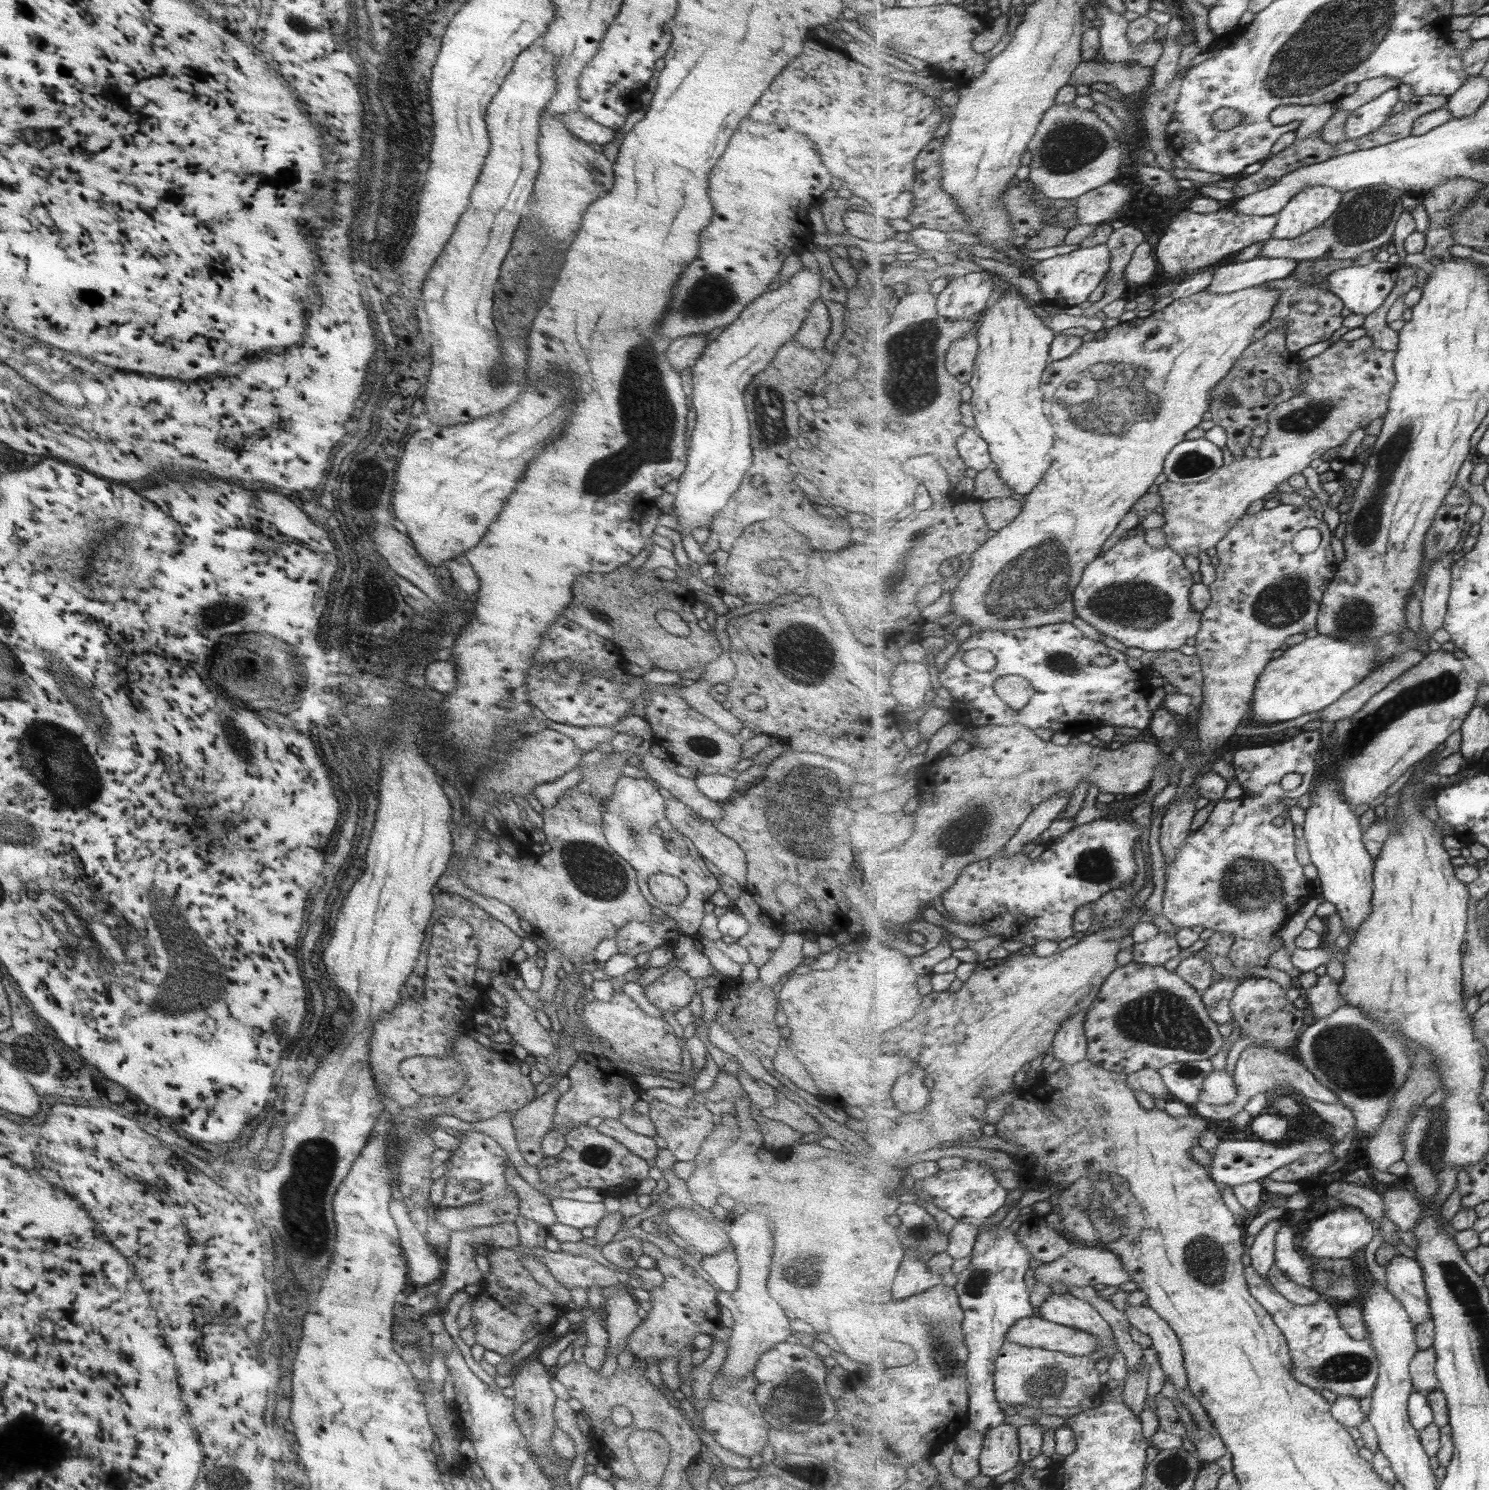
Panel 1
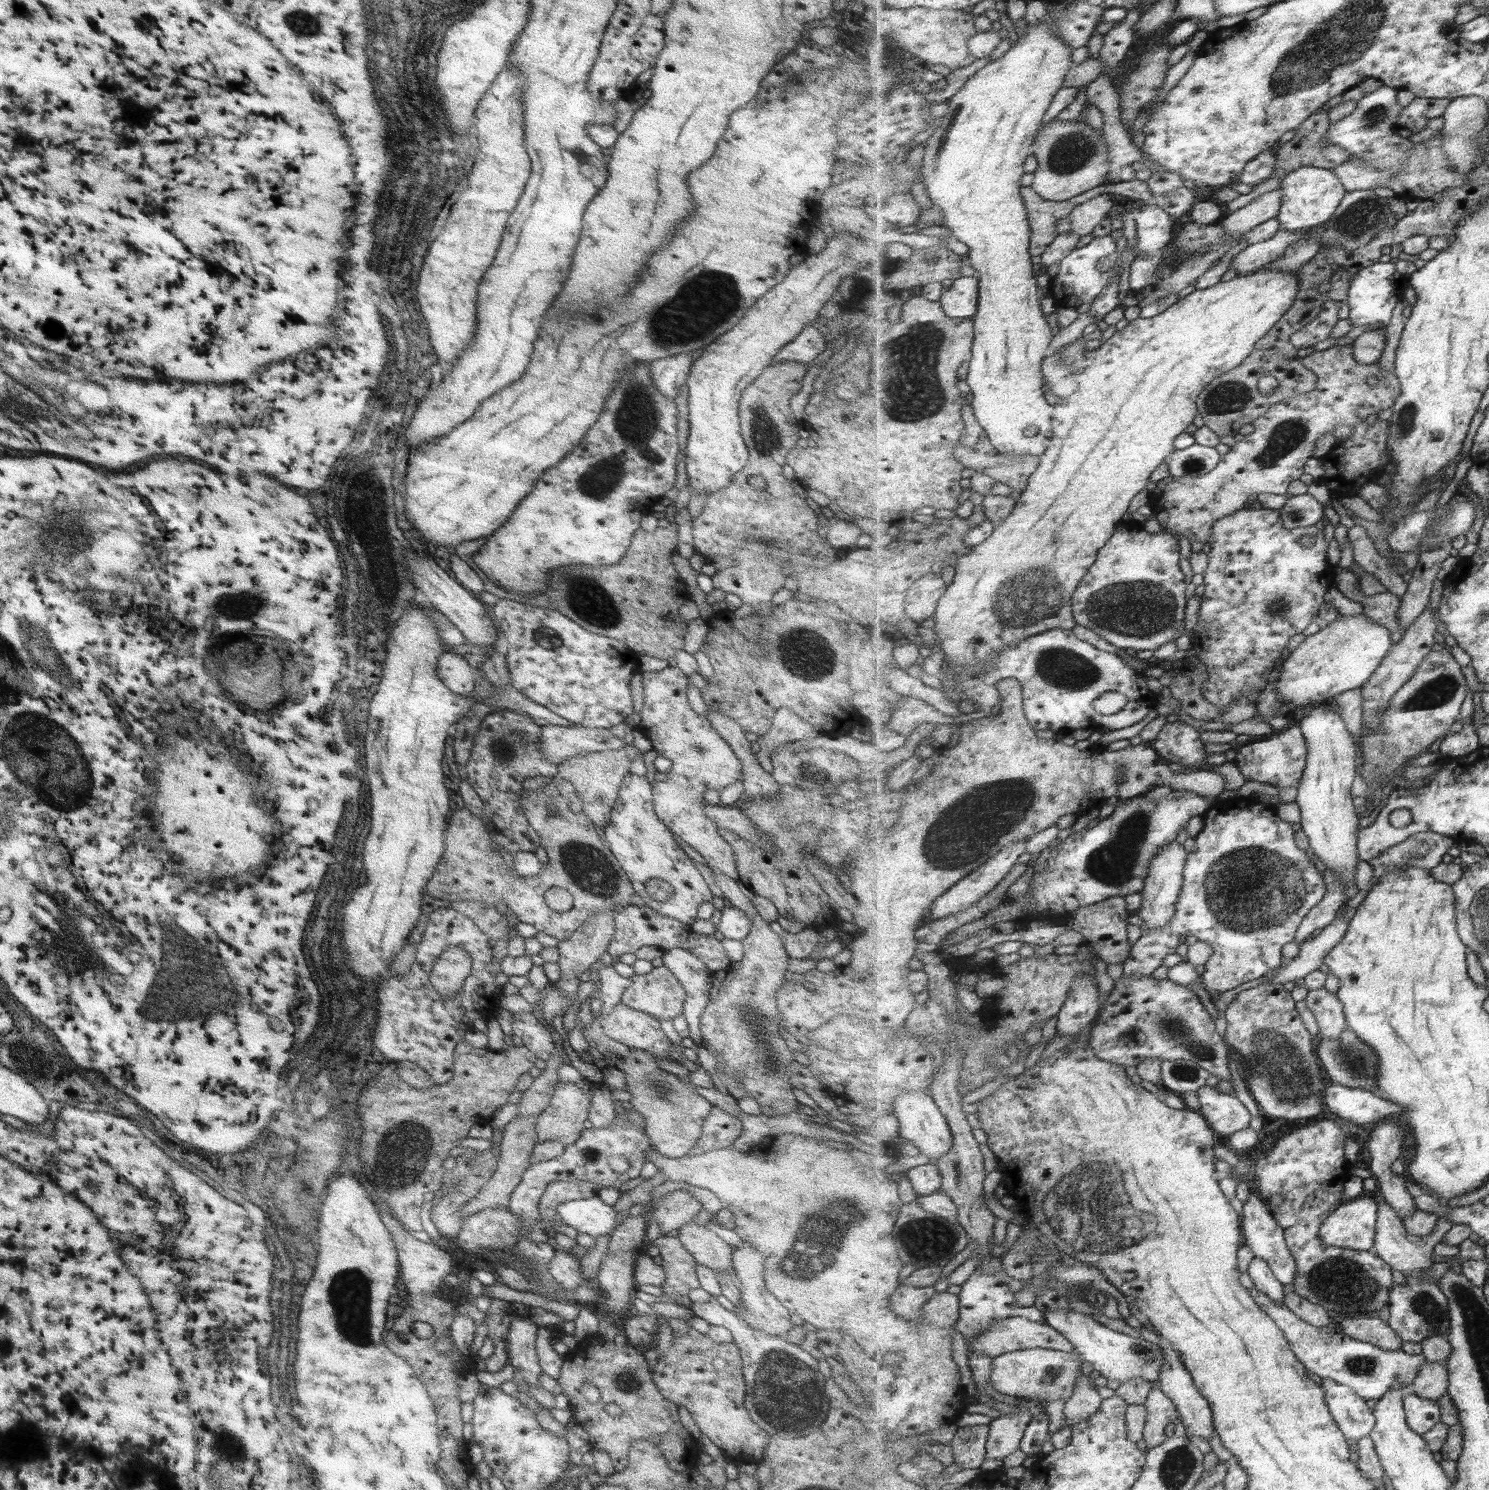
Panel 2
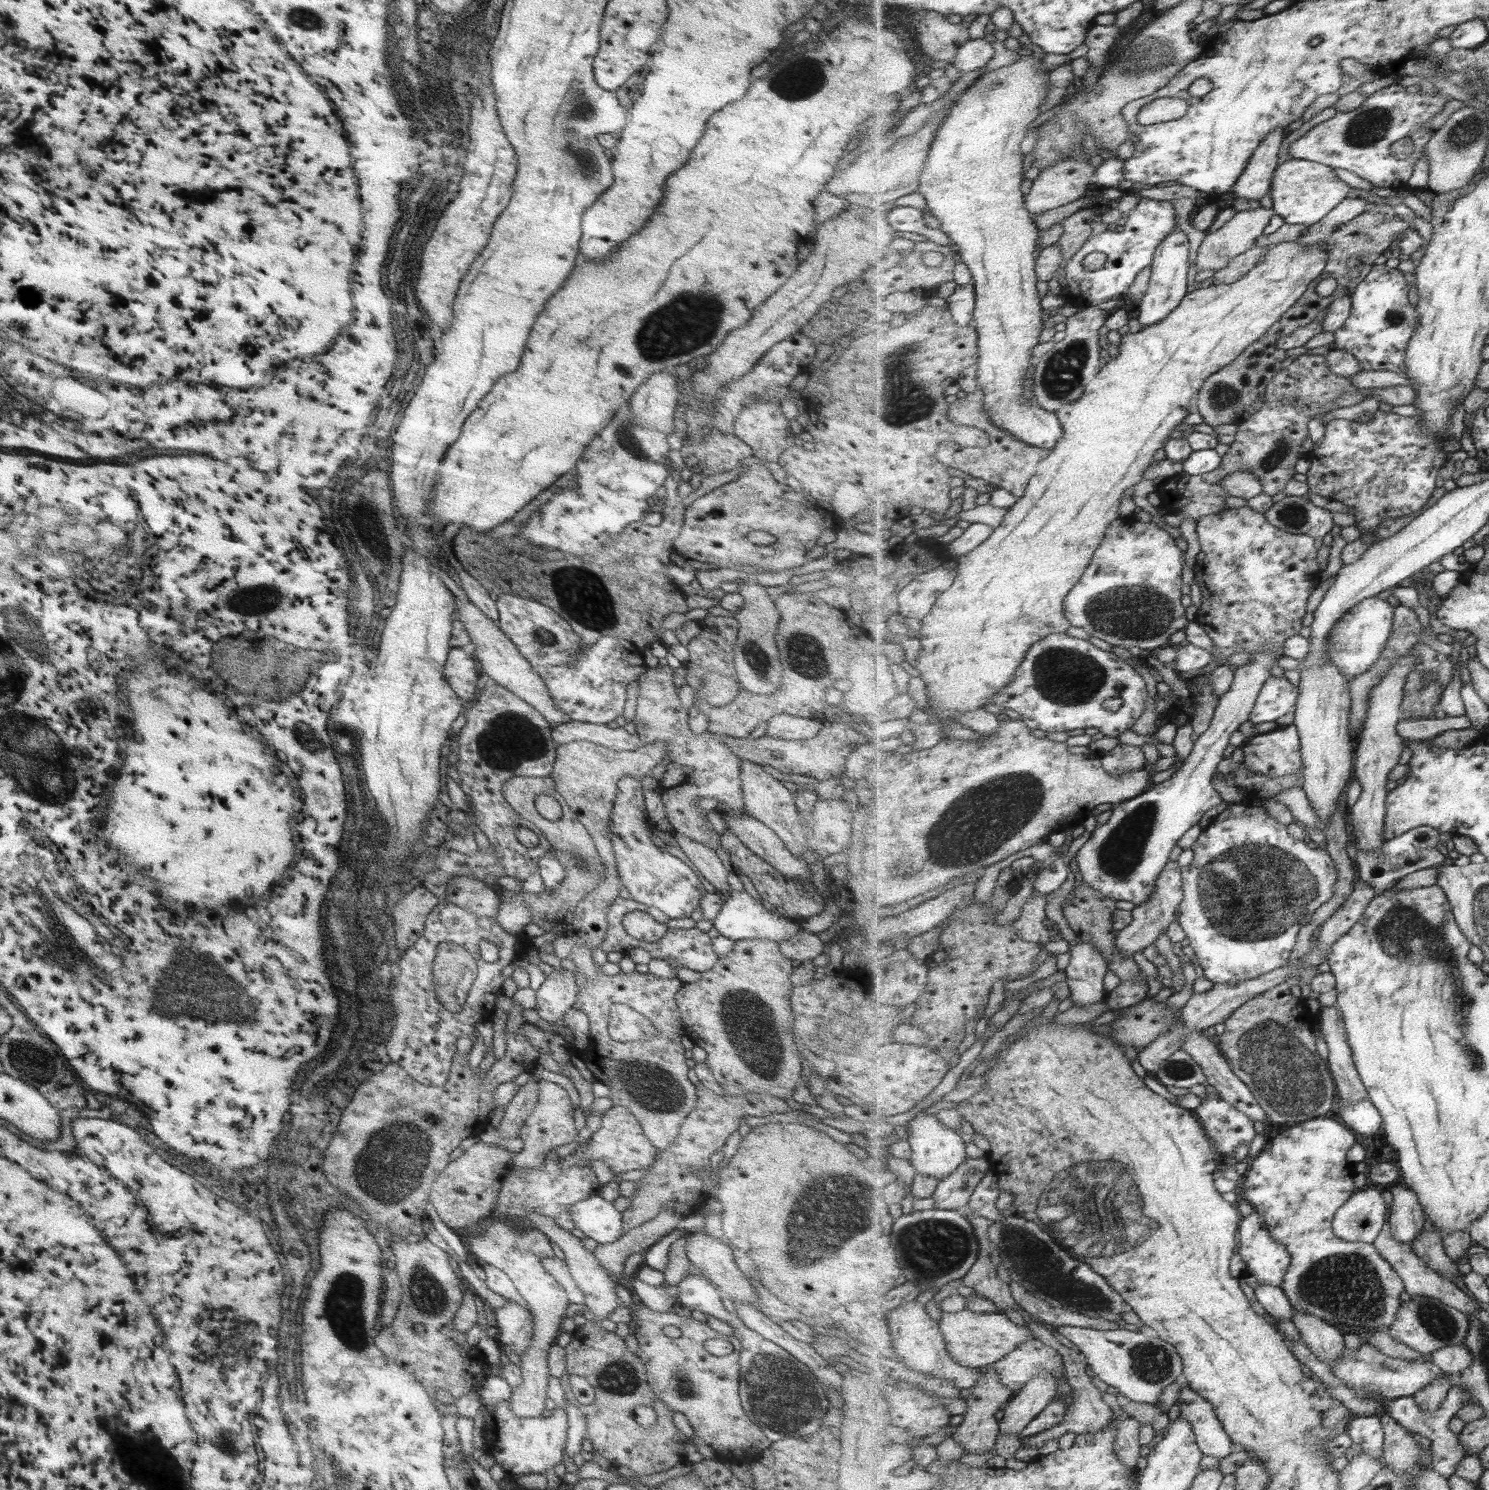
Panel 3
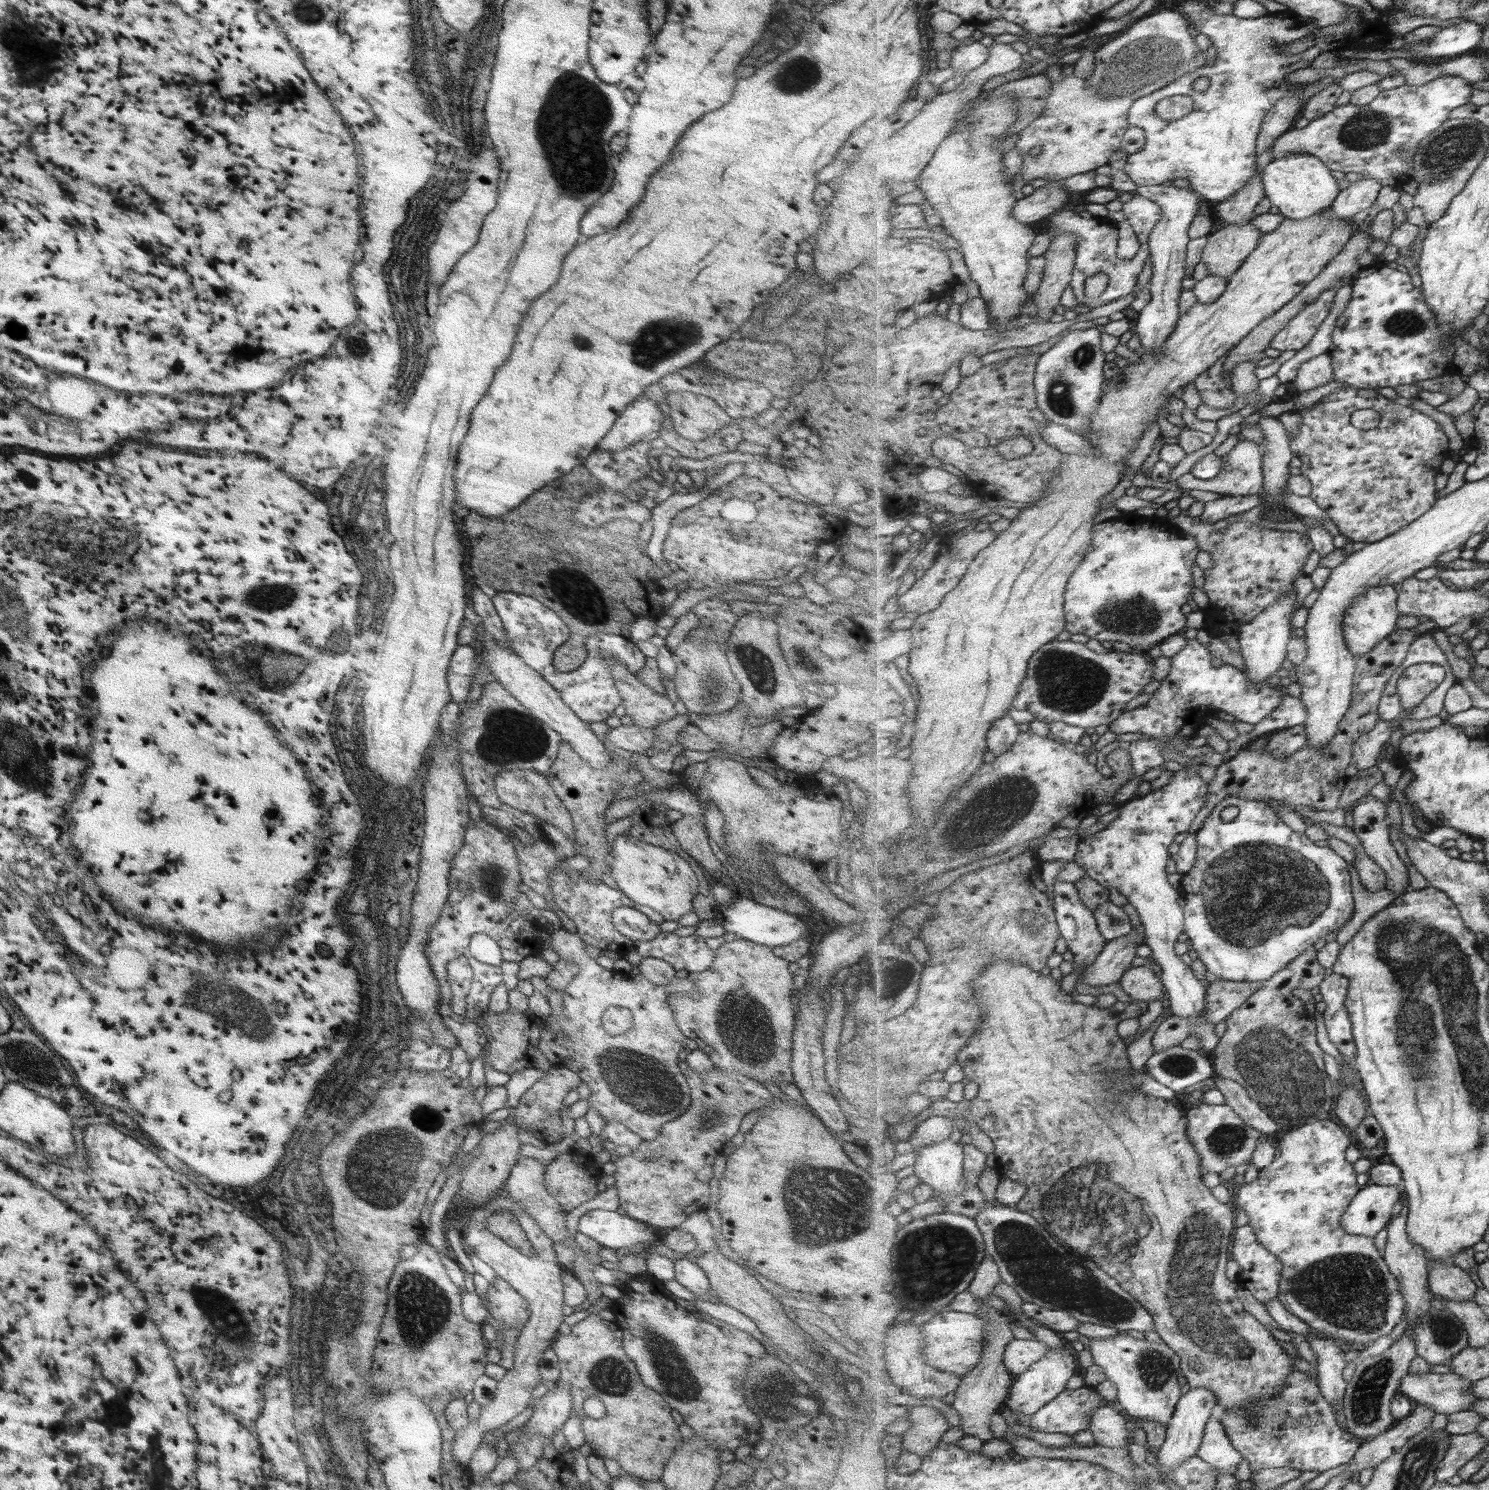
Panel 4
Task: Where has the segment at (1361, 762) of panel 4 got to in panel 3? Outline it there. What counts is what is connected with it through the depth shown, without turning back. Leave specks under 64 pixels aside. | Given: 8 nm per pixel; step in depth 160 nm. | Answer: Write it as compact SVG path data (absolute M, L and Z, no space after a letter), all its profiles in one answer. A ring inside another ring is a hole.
M1448 716L1443 718L1419 717L1405 718L1397 725L1399 734L1409 740L1432 740L1445 730L1463 730L1471 728L1470 718L1465 716Z

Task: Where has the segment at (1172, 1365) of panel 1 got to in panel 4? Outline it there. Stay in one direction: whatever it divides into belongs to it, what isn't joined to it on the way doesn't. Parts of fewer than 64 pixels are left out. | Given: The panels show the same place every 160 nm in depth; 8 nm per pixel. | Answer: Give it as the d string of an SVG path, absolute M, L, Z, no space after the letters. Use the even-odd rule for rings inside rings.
M1217 1404L1208 1420L1198 1455L1218 1468L1221 1473L1235 1474L1237 1464L1243 1460L1244 1456L1235 1448L1226 1426L1222 1423L1224 1416L1224 1407Z

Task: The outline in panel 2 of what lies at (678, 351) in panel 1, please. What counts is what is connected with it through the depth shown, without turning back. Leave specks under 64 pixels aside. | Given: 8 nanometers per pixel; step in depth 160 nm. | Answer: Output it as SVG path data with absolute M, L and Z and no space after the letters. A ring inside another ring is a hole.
M677 354L658 358L649 363L649 374L653 386L666 399L673 399L679 387L684 384L692 365L691 355Z

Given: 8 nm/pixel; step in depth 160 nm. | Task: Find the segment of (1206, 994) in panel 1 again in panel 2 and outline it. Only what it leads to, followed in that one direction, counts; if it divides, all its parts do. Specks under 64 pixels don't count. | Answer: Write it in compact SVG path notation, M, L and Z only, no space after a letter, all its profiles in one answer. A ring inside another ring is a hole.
M1294 724L1287 729L1272 732L1265 739L1252 740L1239 745L1235 763L1245 780L1265 782L1278 788L1287 788L1287 786L1297 788L1307 766L1307 755L1308 746L1305 735L1299 724ZM1221 808L1219 814L1212 813L1206 819L1204 829L1195 837L1195 851L1188 853L1175 916L1169 924L1142 933L1122 966L1125 975L1137 973L1151 976L1165 964L1167 956L1177 954L1177 946L1182 943L1181 936L1193 935L1199 941L1212 944L1215 949L1202 979L1212 1001L1217 994L1229 992L1243 982L1261 978L1269 970L1279 968L1286 960L1283 946L1296 940L1303 919L1324 899L1328 889L1325 887L1325 878L1309 861L1305 850L1297 848L1293 824L1281 820L1273 810Z

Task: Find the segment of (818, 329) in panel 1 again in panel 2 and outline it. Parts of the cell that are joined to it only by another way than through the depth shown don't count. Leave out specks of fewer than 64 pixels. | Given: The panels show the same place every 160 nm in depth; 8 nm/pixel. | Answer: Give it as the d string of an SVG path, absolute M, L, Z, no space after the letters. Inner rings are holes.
M811 324L802 327L801 332L788 345L783 346L777 355L773 356L772 362L795 362L808 363L826 348L826 341L822 334Z

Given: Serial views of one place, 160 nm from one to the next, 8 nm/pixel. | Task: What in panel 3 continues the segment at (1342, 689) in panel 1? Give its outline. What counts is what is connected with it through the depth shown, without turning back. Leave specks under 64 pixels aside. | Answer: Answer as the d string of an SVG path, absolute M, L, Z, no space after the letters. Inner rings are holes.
M1377 597L1363 601L1357 604L1350 612L1347 612L1343 619L1333 626L1328 636L1328 650L1331 655L1330 660L1334 660L1336 664L1343 670L1343 675L1347 681L1352 681L1355 677L1367 673L1367 670L1373 668L1382 658L1385 647L1388 646L1389 637L1392 635L1392 627L1395 620L1395 607L1389 603L1388 599L1379 600Z

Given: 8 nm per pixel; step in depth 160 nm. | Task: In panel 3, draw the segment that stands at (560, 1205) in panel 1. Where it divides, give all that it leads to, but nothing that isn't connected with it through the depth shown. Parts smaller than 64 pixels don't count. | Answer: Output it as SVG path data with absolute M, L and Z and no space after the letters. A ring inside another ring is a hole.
M599 1195L572 1204L570 1219L574 1228L598 1245L613 1242L623 1234L622 1214Z

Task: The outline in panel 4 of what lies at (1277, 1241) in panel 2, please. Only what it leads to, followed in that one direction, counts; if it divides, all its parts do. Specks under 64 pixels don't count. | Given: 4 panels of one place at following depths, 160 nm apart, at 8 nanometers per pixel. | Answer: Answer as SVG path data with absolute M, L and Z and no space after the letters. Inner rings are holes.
M1250 1224L1236 1227L1232 1234L1231 1258L1239 1264L1240 1272L1238 1281L1241 1286L1249 1290L1263 1306L1267 1302L1278 1298L1280 1293L1280 1280L1283 1272L1283 1261L1275 1256L1259 1241L1256 1228Z

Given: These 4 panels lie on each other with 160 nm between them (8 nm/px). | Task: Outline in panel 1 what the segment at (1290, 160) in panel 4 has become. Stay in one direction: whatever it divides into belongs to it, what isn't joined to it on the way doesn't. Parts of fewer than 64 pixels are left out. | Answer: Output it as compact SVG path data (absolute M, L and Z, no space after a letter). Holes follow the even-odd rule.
M1308 186L1278 214L1278 223L1272 236L1294 239L1316 230L1335 215L1343 200L1344 194L1335 188Z

